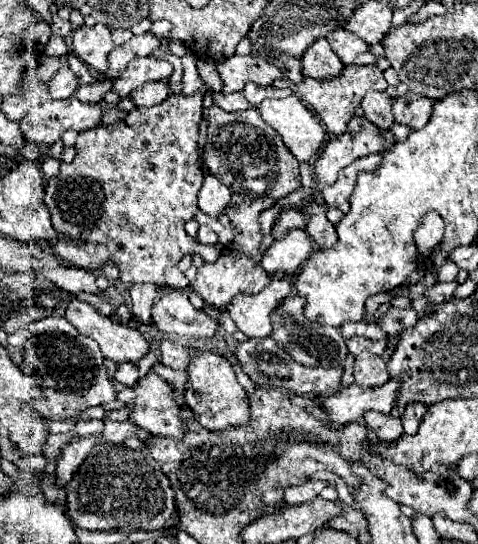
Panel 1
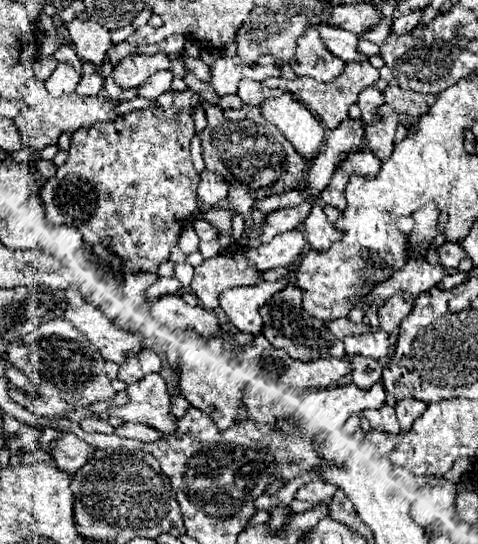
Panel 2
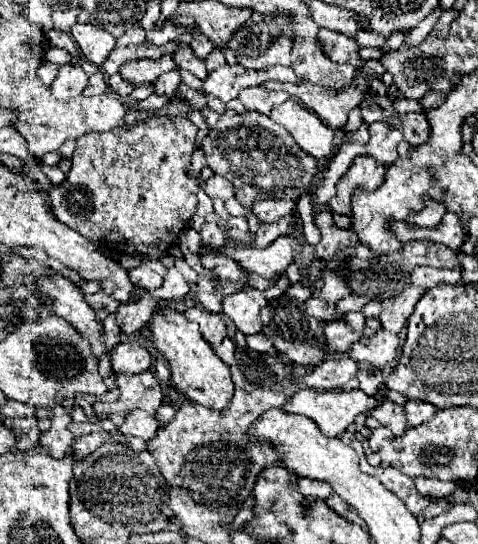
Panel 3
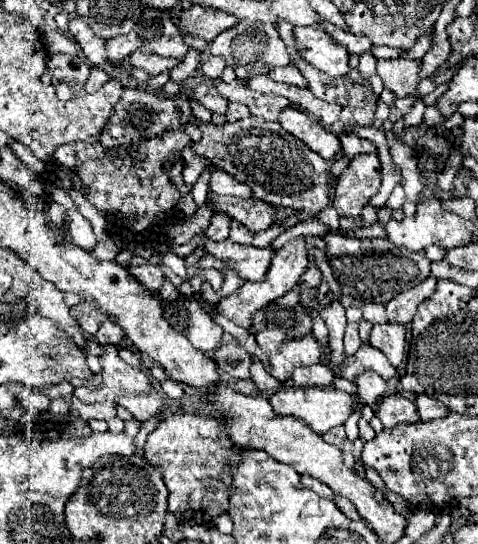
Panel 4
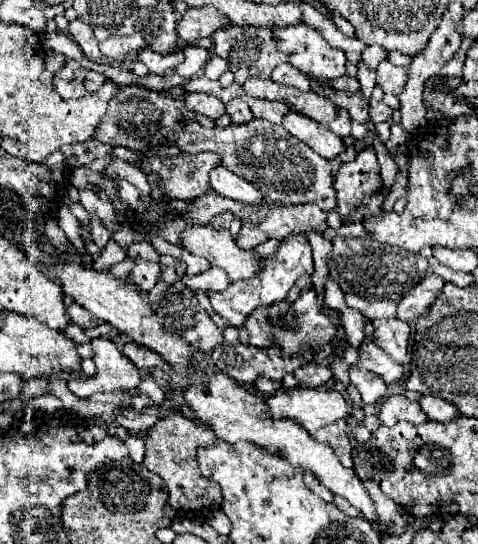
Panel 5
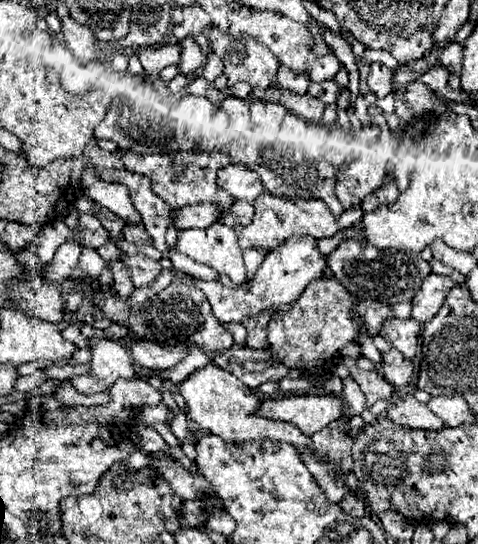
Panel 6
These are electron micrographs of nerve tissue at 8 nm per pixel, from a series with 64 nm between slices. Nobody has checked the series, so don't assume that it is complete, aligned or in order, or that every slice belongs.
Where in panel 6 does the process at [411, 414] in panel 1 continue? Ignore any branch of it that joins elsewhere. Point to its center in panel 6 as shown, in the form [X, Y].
[453, 411]

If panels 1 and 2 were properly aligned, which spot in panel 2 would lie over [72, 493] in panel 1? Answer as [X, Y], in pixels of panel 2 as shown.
[76, 496]

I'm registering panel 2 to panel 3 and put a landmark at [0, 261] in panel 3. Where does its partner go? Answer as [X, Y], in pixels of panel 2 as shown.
[4, 264]

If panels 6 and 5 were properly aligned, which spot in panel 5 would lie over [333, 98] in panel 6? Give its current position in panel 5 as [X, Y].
[338, 99]

